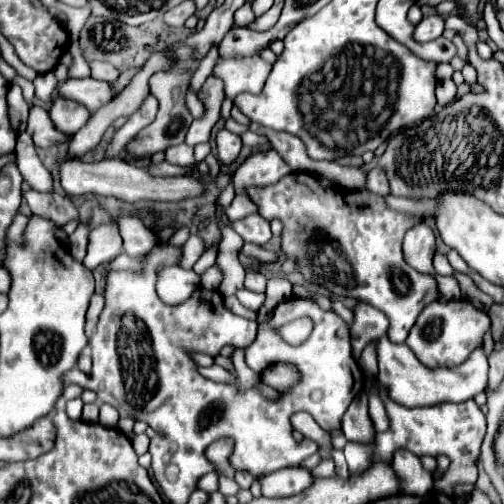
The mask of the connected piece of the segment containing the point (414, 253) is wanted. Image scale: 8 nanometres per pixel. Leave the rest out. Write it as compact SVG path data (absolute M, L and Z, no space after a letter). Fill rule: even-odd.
M419 223L415 229L409 229L403 241L405 261L419 273L435 273L433 255L435 255L435 233L425 223Z

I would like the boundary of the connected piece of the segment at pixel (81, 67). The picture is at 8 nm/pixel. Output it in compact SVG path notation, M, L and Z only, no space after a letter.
M73 41L71 47L69 47L69 53L73 57L73 63L69 65L69 77L87 77L89 75L89 65L83 57L83 51L75 49L75 47L79 47L79 41Z

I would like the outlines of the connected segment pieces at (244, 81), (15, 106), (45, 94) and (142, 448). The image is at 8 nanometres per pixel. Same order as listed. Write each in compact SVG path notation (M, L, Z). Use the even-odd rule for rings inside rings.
M259 55L243 59L219 59L215 65L215 75L225 83L225 95L237 97L239 93L257 95L271 71L271 63L263 61Z
M17 83L11 85L9 89L9 95L7 95L7 101L9 101L9 115L11 115L11 123L15 127L15 131L23 131L25 129L25 121L27 121L27 111L29 111L29 105L25 103L23 95L21 95L21 87Z
M47 72L38 74L33 83L35 83L35 96L37 99L49 101L51 99L51 93L56 88L58 81L53 72Z
M142 434L142 435L138 435L138 436L135 435L131 439L131 443L132 443L133 448L134 448L135 452L137 453L137 455L141 456L141 455L145 454L146 452L148 452L150 439L146 434Z

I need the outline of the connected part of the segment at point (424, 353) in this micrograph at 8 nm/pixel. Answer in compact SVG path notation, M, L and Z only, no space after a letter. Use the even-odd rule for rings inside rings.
M435 301L423 309L419 319L411 327L405 343L425 367L439 367L441 363L447 367L457 367L467 361L475 347L483 343L483 335L489 325L489 317L483 311L477 311L469 301Z

